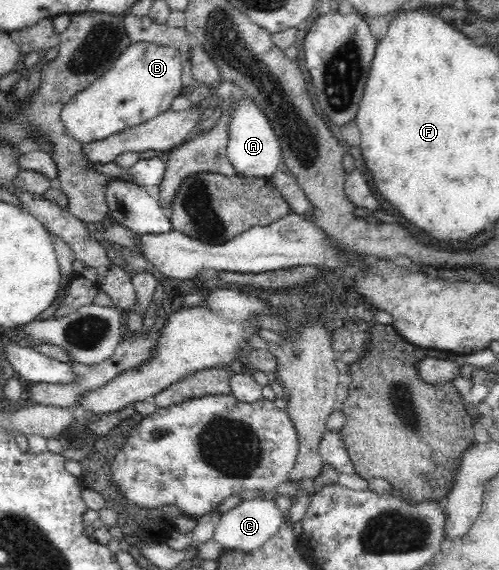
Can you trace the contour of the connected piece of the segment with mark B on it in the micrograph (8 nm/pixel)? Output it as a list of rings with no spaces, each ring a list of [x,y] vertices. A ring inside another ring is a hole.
[[[132,42],[109,71],[100,75],[87,89],[75,94],[69,103],[65,104],[60,116],[67,133],[82,144],[93,143],[127,128],[140,126],[162,114],[165,109],[171,109],[171,101],[184,89],[181,87],[181,57],[180,51],[171,46]]]

